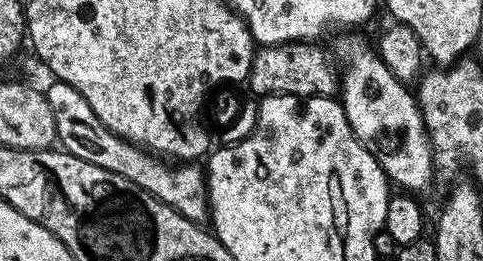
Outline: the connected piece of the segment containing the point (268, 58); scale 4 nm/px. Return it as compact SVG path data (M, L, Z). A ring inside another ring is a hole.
M300 40L294 43L279 43L261 46L252 56L251 73L247 84L256 97L265 95L290 95L300 98L326 96L331 98L339 90L339 80L325 55L312 41Z

